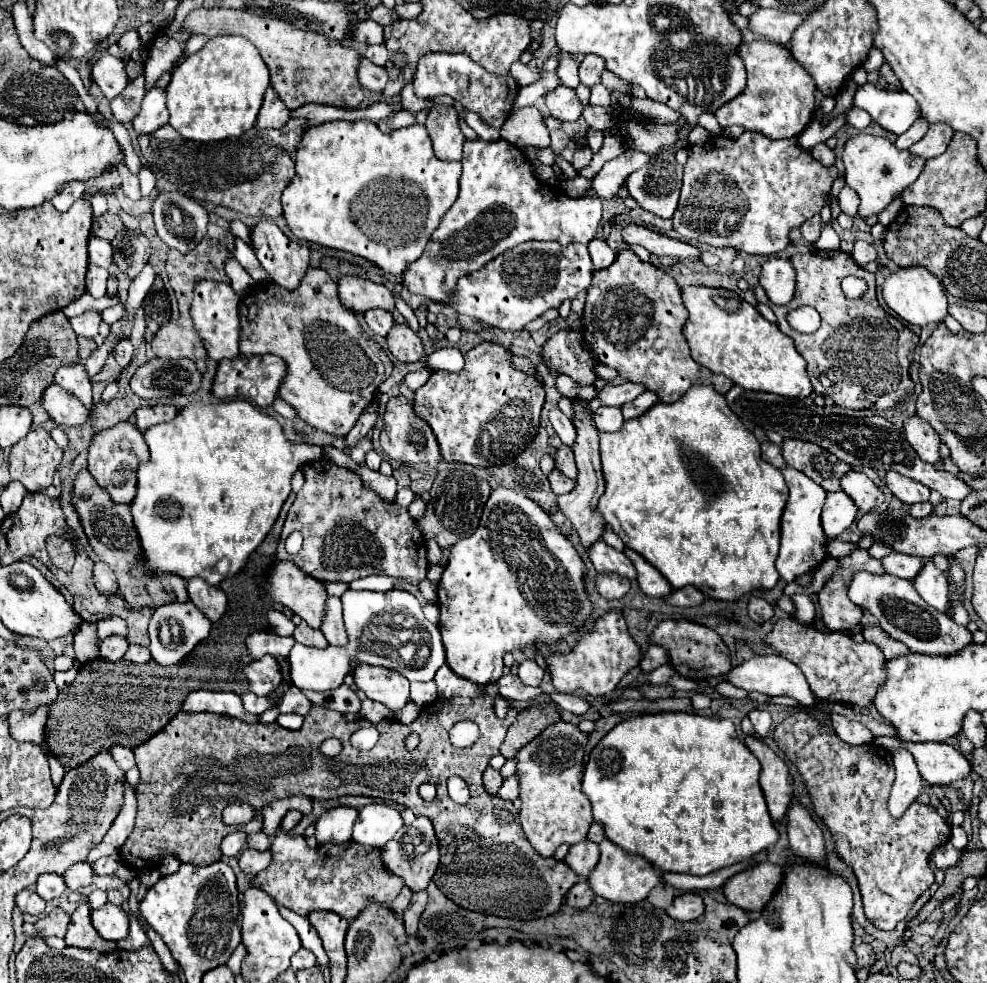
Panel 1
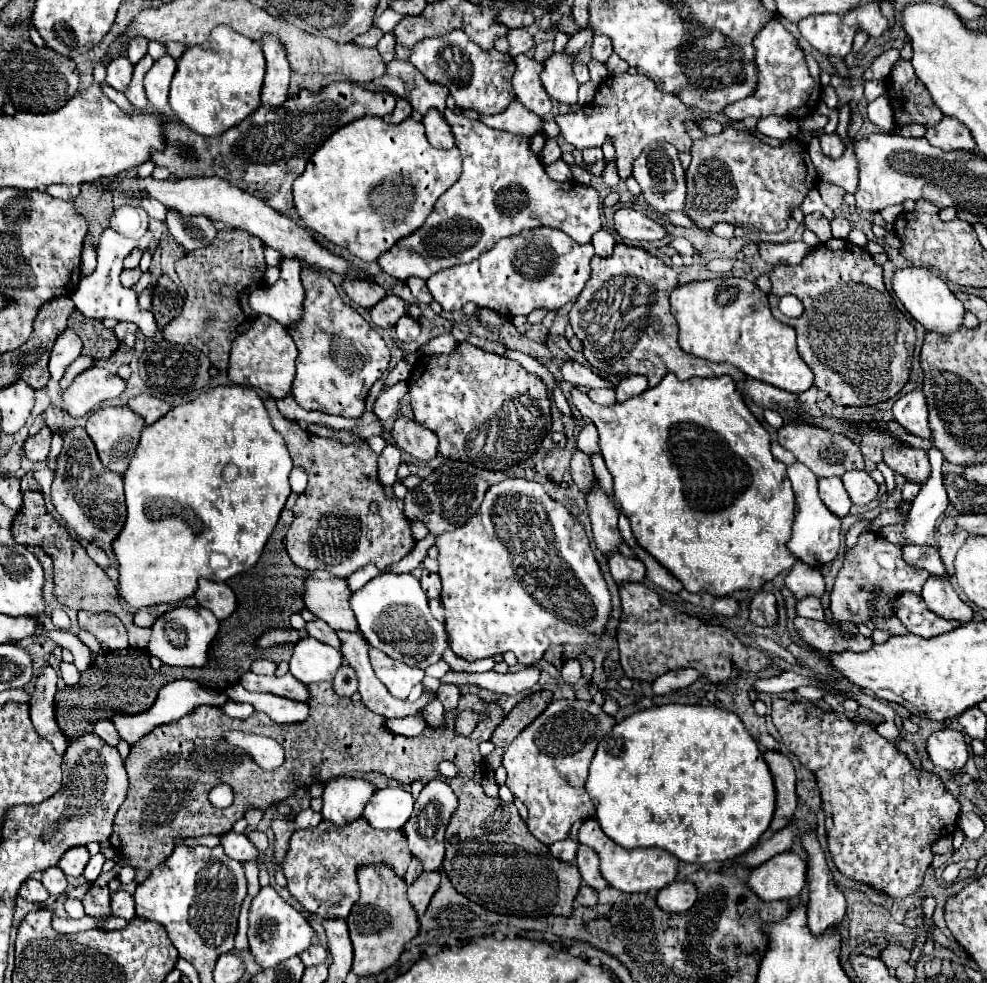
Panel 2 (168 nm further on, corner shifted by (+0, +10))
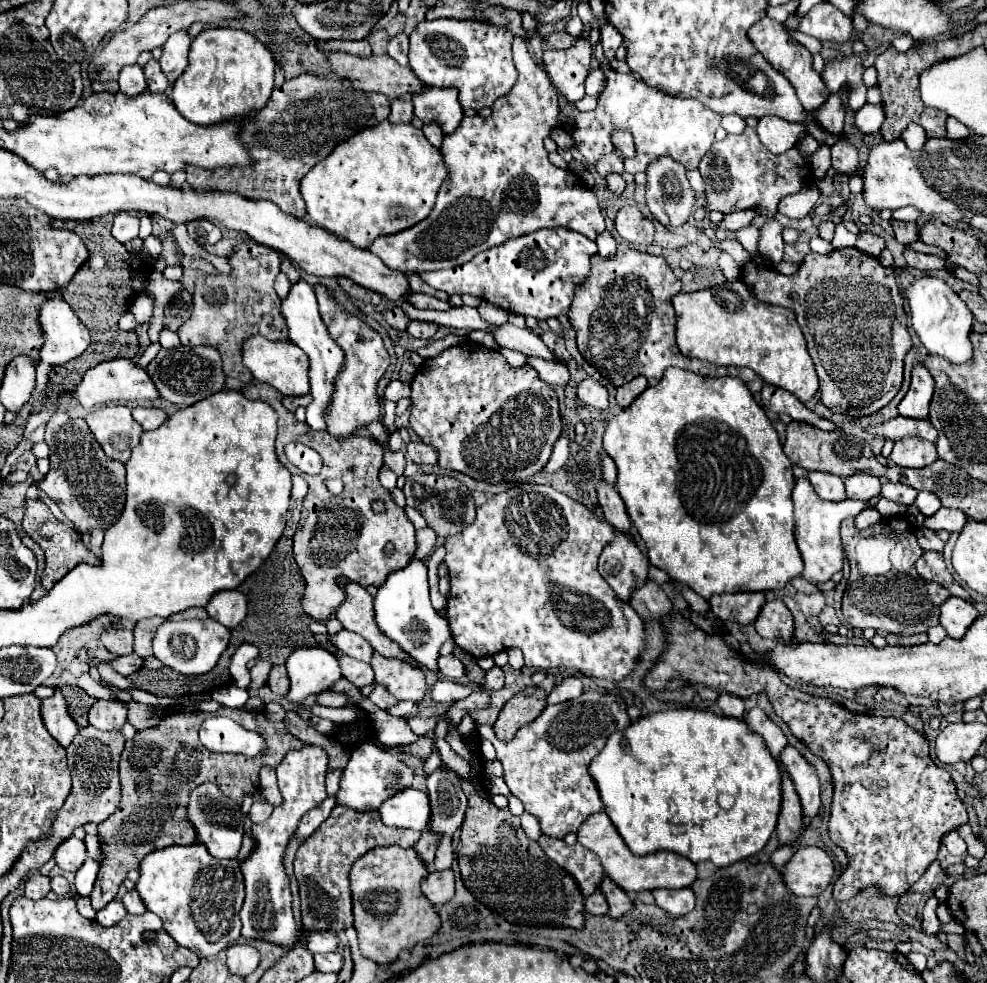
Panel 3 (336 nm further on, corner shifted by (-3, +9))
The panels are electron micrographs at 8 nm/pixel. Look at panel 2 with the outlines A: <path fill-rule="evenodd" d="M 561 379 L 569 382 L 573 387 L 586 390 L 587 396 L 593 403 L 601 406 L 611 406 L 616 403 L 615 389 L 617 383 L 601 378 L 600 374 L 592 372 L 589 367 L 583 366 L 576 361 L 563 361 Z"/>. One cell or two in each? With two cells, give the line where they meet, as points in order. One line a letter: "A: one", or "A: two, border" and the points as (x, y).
A: two, border (613, 389), (600, 387), (589, 388), (586, 391)

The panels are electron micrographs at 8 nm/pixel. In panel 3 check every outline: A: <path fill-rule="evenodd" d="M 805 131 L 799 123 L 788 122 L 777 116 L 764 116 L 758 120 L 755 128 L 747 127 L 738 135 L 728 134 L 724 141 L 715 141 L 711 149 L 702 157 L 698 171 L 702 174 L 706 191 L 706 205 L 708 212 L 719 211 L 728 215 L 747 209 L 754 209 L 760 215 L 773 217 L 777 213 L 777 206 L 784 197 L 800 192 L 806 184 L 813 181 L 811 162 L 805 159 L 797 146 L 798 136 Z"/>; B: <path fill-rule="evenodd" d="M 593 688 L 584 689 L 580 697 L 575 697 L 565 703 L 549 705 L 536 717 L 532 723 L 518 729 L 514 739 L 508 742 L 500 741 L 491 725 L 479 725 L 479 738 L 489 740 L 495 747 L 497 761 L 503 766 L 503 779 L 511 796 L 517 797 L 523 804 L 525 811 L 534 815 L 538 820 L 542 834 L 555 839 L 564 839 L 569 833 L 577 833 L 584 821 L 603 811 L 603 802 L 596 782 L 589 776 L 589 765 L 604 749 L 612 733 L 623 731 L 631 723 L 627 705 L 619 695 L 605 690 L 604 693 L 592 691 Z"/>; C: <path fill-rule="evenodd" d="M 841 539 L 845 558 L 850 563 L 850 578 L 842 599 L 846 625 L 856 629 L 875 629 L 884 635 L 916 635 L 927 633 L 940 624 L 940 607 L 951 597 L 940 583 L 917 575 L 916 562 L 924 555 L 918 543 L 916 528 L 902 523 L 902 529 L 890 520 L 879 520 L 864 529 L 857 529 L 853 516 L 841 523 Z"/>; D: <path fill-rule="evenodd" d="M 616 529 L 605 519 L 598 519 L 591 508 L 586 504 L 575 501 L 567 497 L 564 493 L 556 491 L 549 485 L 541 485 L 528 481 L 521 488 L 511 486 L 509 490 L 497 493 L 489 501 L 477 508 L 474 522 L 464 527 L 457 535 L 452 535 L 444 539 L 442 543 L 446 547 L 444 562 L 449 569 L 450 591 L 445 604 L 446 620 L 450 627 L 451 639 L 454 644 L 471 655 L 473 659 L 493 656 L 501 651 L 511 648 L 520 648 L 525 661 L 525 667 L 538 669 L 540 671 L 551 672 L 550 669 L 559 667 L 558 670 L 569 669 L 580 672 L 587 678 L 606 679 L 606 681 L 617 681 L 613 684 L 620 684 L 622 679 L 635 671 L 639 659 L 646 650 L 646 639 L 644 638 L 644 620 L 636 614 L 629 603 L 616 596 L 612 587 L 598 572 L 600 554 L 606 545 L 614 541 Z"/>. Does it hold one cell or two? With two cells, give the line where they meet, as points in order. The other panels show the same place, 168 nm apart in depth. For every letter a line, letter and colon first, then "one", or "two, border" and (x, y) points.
A: two, border (755, 128), (759, 140), (776, 153), (781, 153), (795, 147)
B: one
C: one
D: one

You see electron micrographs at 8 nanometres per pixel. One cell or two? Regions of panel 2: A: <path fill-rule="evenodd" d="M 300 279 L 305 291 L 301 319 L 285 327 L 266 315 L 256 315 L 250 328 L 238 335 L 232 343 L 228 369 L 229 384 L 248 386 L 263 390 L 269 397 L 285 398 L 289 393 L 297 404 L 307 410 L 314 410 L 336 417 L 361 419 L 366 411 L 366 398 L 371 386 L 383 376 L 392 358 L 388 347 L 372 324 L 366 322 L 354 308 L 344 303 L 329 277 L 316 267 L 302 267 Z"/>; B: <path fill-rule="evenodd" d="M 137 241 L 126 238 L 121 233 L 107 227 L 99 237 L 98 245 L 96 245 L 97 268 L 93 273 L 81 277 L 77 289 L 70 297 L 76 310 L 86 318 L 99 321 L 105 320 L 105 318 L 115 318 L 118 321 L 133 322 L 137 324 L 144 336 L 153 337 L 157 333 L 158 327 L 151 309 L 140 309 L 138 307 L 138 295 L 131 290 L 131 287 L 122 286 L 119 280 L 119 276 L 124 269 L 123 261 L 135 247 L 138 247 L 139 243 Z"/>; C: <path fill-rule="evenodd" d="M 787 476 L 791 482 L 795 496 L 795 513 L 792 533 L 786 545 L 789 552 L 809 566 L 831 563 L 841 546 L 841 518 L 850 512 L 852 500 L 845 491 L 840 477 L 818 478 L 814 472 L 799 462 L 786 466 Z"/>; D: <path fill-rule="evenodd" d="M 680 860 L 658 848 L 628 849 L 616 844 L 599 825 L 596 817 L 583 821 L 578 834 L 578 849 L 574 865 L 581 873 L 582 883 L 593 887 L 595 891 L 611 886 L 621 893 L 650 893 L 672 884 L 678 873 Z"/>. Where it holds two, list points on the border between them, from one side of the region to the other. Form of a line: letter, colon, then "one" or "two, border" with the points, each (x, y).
A: two, border (287, 327), (286, 331), (290, 335), (297, 351), (294, 378), (290, 386), (290, 392)
B: one
C: two, border (818, 478), (818, 496), (822, 503), (840, 518)
D: two, border (578, 843), (585, 843), (596, 852), (599, 859), (598, 868), (600, 875), (608, 885)

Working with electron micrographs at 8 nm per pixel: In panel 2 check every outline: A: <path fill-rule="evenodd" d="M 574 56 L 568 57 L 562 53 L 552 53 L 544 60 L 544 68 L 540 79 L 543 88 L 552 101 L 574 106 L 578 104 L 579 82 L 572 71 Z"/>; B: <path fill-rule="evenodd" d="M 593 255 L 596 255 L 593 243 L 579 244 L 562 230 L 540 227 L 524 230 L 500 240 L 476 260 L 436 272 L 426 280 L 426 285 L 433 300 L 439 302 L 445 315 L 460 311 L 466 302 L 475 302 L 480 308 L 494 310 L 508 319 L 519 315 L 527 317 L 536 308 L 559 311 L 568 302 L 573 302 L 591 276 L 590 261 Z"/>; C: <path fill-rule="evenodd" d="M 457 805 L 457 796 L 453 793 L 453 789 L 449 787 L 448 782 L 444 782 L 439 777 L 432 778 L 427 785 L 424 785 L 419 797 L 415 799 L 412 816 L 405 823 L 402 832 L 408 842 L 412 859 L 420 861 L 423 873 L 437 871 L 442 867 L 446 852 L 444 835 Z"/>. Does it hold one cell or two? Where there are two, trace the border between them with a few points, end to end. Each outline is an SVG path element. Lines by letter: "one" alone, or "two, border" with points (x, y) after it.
A: one
B: one
C: one

